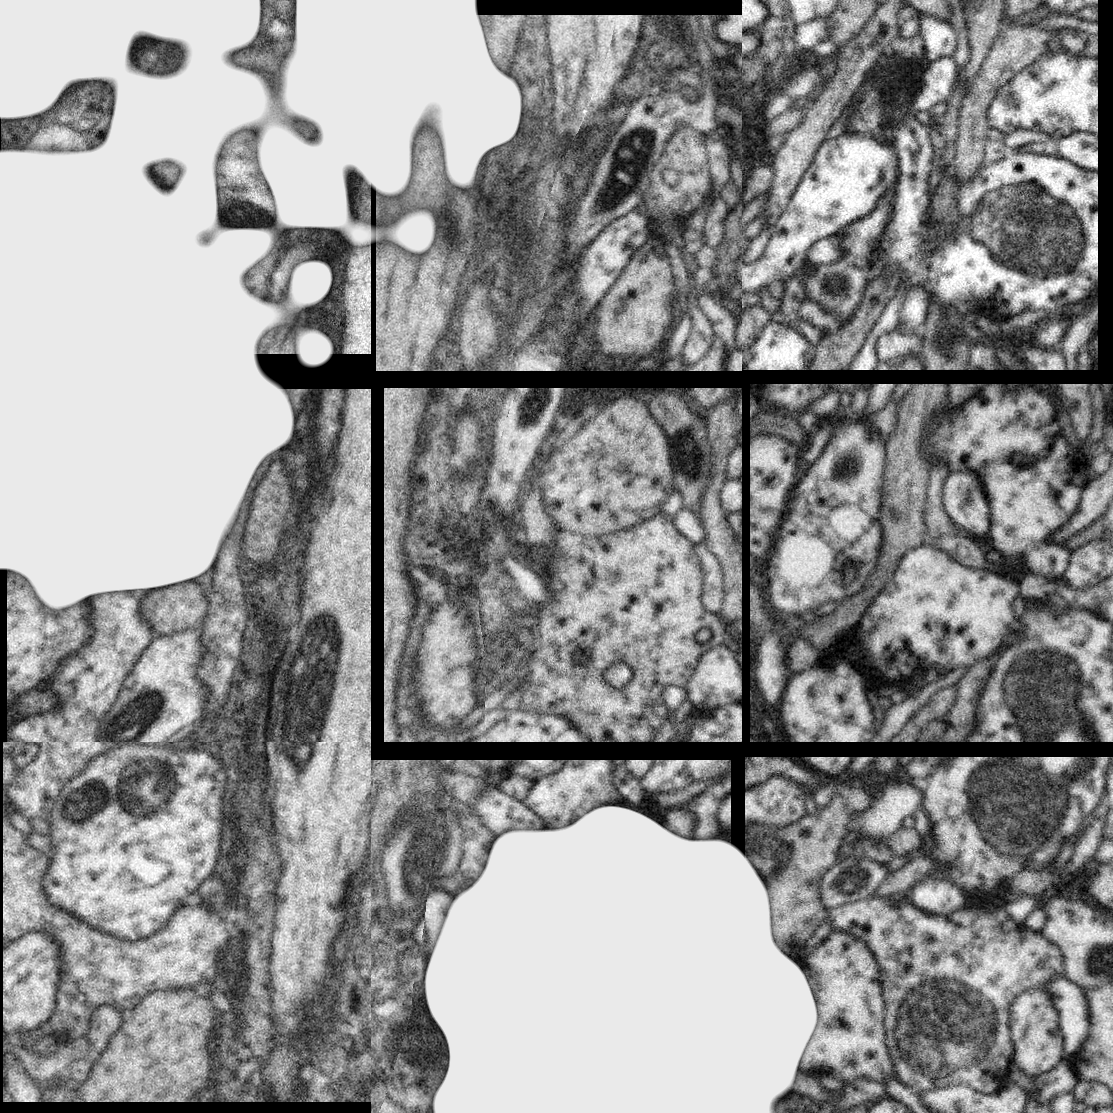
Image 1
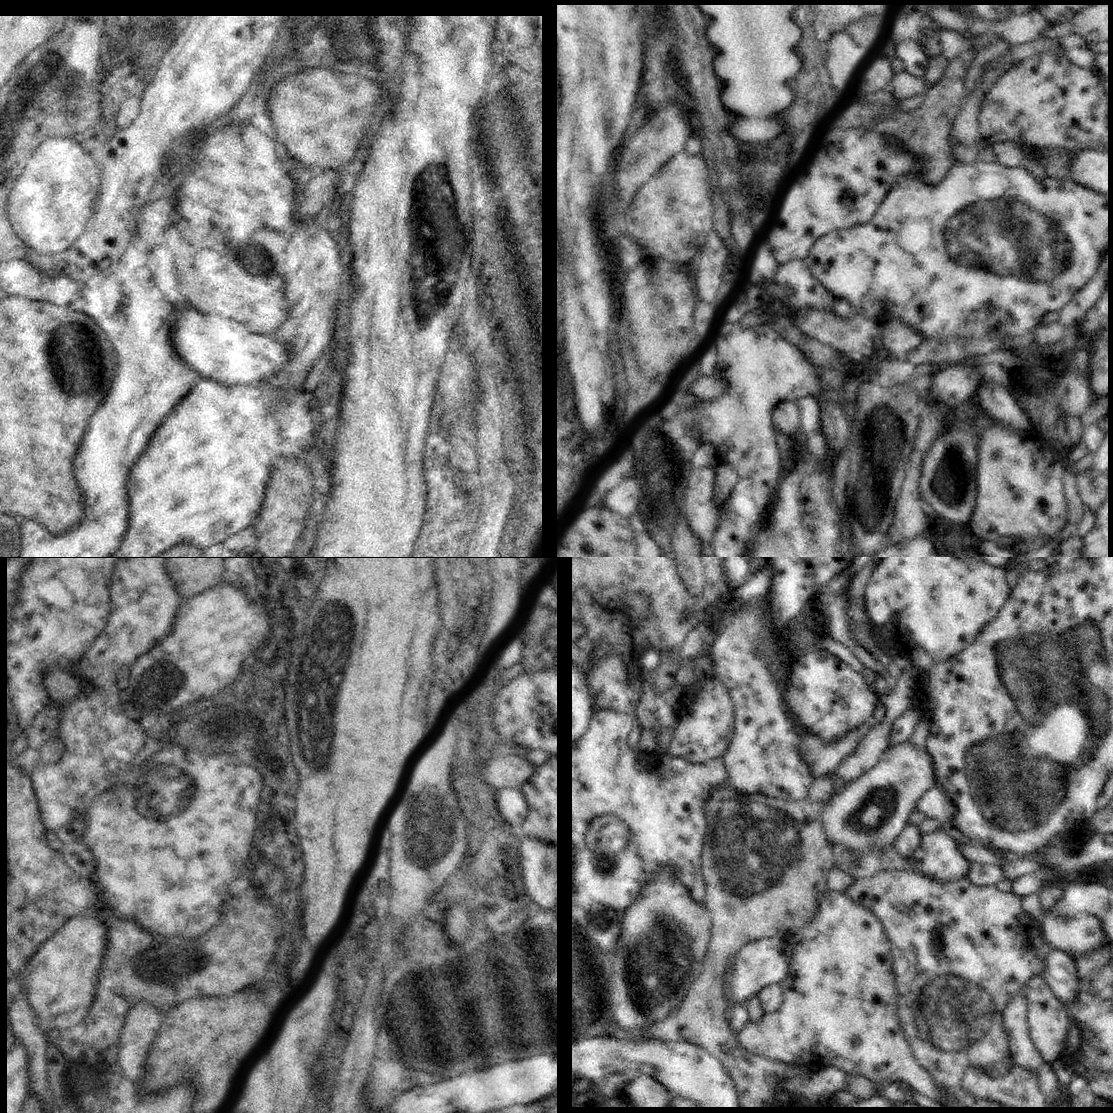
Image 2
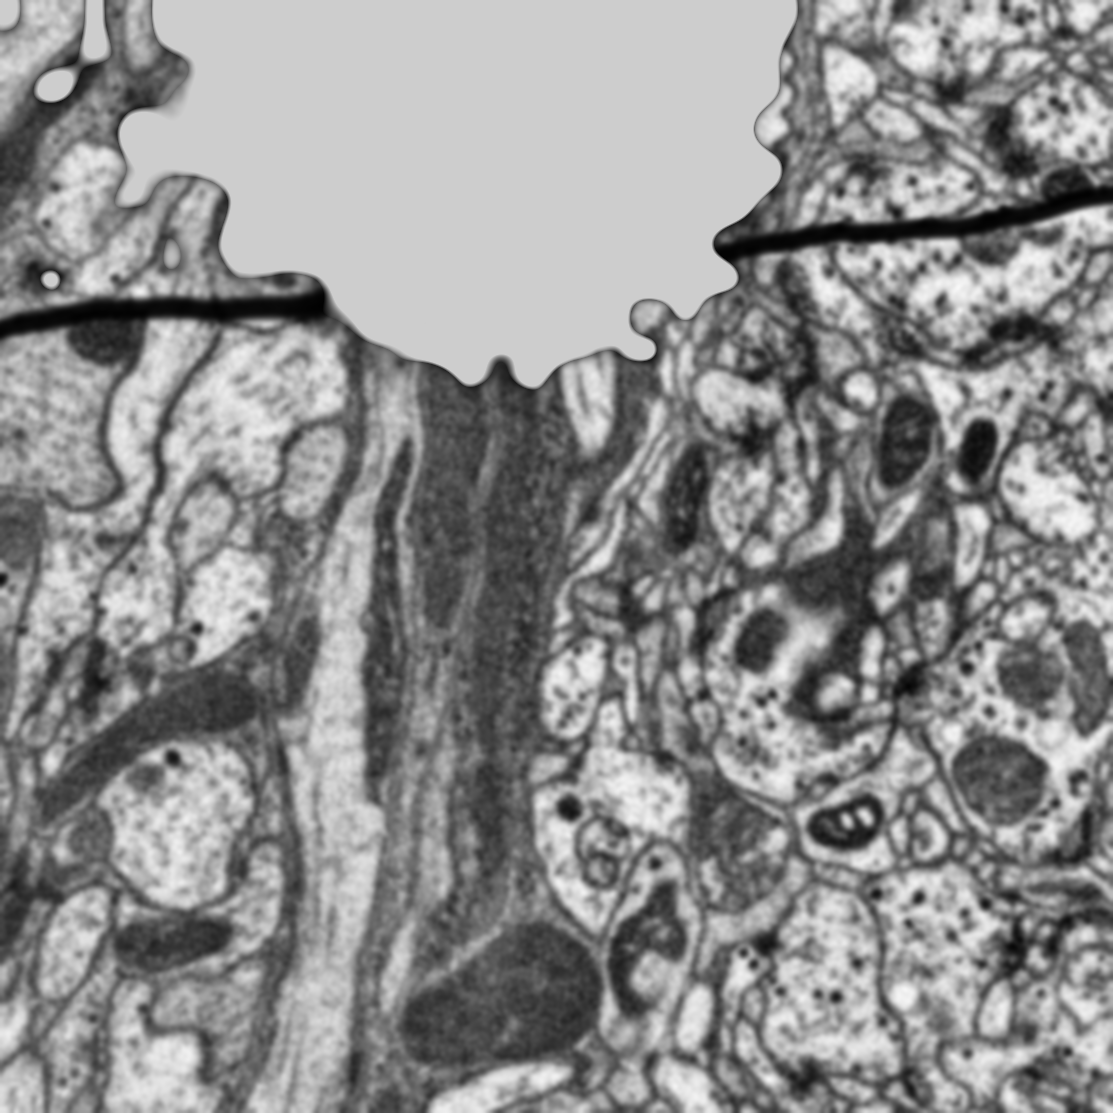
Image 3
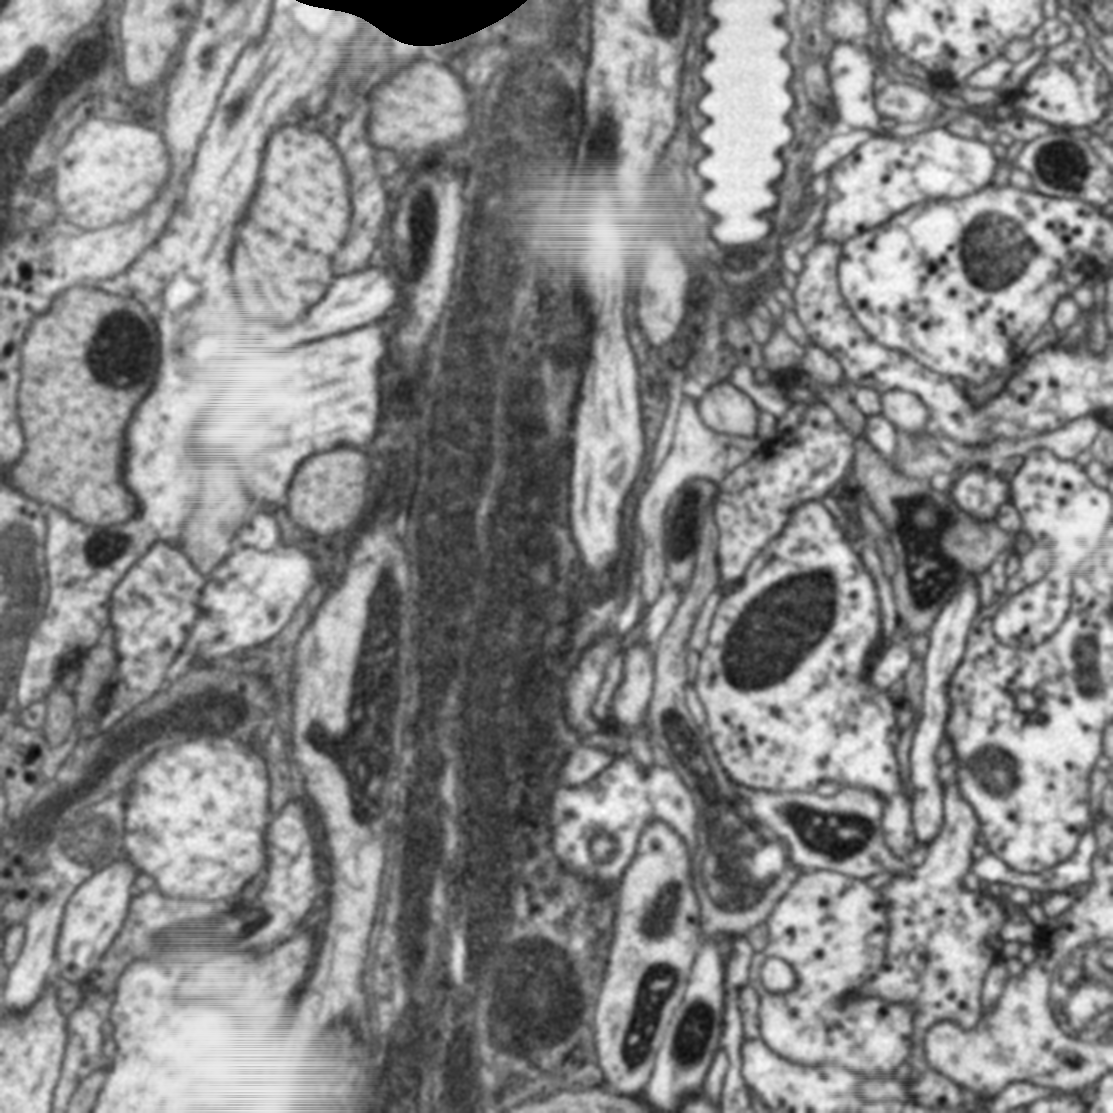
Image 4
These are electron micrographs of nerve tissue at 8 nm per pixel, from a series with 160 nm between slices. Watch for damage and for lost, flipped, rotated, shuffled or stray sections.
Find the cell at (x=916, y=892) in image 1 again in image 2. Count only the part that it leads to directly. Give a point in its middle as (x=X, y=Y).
(x=940, y=858)

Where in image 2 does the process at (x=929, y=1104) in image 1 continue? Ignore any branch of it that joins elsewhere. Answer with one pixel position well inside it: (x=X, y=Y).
(x=1021, y=1089)

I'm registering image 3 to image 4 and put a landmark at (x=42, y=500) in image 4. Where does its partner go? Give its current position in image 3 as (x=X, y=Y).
(x=40, y=487)

